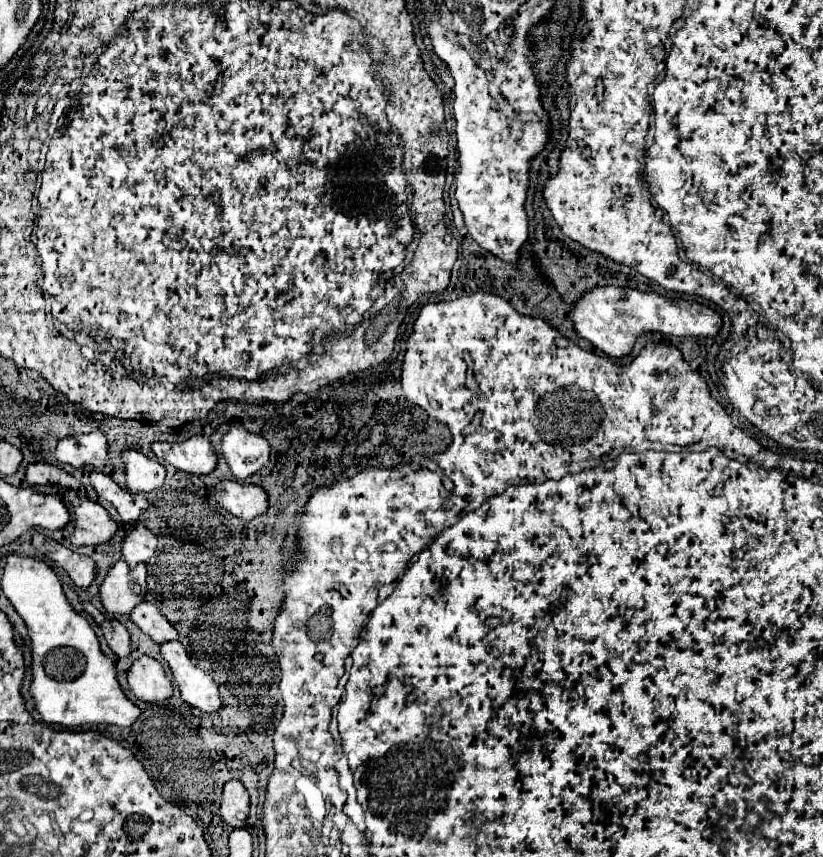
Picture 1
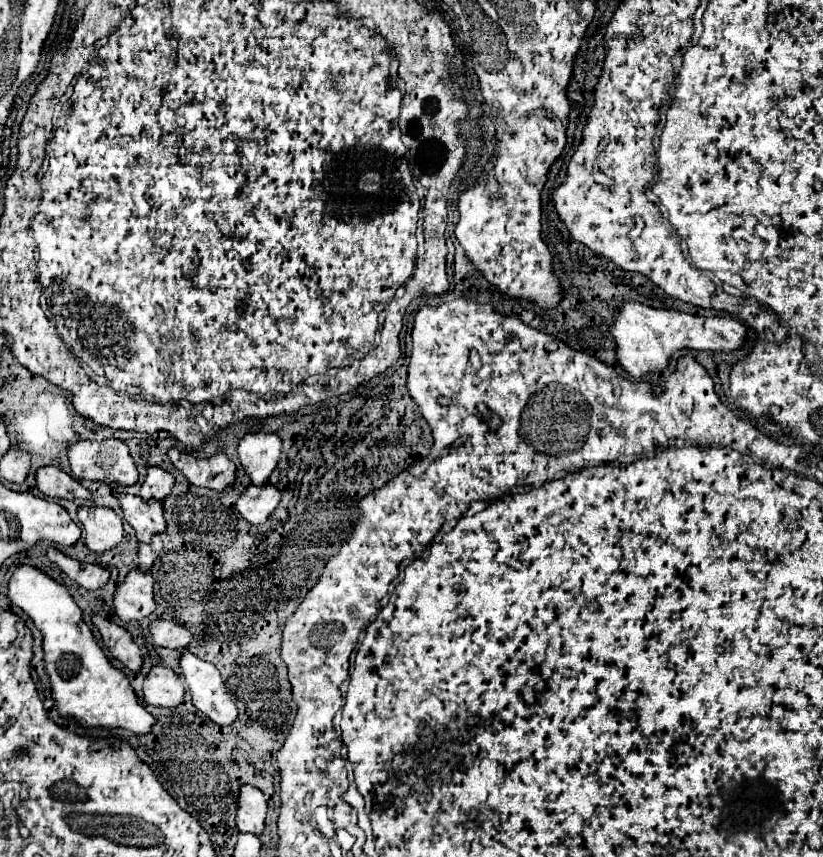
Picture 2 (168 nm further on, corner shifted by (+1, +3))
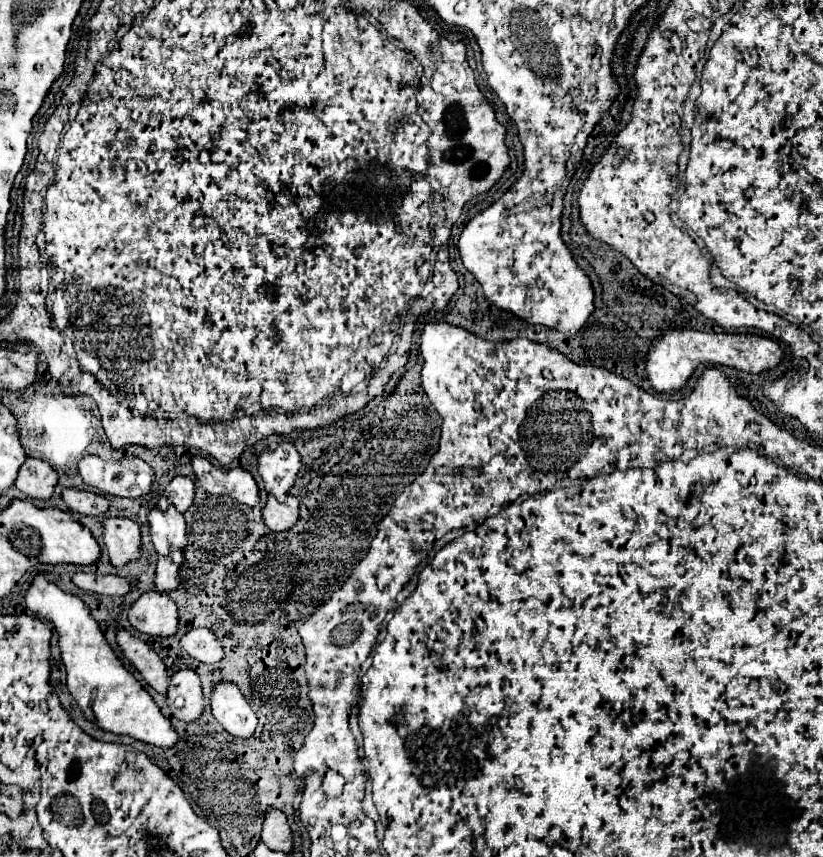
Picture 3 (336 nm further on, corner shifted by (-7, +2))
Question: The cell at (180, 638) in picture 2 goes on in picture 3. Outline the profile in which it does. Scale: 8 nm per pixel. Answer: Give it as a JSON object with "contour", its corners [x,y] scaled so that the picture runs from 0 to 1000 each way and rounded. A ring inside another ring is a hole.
{"contour":[[[235,733],[220,744],[220,756],[247,775],[261,775],[273,768],[266,744],[254,733]]]}

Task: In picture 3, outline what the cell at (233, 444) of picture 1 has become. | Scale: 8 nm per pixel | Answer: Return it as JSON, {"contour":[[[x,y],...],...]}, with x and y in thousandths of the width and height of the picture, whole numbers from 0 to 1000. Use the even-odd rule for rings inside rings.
{"contour":[[[341,516],[337,525],[324,525],[315,532],[315,553],[322,562],[322,572],[337,583],[346,583],[346,579],[358,565],[363,546],[366,532],[351,516]]]}

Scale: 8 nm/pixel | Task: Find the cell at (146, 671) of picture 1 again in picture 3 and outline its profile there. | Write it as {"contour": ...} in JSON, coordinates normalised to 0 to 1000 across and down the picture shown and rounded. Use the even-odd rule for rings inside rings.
{"contour":[[[217,782],[208,791],[203,807],[203,821],[208,833],[220,842],[237,842],[247,833],[247,805],[244,793],[235,782]]]}

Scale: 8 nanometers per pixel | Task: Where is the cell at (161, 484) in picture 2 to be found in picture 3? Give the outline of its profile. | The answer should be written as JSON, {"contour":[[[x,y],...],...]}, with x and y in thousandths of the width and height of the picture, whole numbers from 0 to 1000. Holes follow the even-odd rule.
{"contour":[[[213,555],[208,565],[203,567],[200,576],[193,581],[193,593],[203,595],[205,590],[213,590],[217,597],[227,597],[235,588],[237,579],[237,565],[227,555]]]}

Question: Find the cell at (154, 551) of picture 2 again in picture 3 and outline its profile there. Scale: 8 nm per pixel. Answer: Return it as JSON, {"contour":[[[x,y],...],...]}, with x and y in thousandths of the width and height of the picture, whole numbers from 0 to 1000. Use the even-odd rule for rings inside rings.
{"contour":[[[210,642],[208,649],[198,651],[193,649],[191,656],[191,667],[188,667],[188,681],[191,681],[191,691],[210,691],[220,686],[220,674],[217,674],[217,665],[222,658],[222,644],[220,642]]]}

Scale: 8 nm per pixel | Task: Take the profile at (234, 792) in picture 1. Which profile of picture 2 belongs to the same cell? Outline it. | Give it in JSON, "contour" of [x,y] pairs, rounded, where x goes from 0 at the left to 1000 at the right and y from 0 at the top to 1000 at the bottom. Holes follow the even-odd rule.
{"contour":[[[293,916],[288,928],[288,951],[286,960],[293,972],[307,972],[315,974],[320,970],[324,949],[324,937],[320,925],[307,916]]]}

